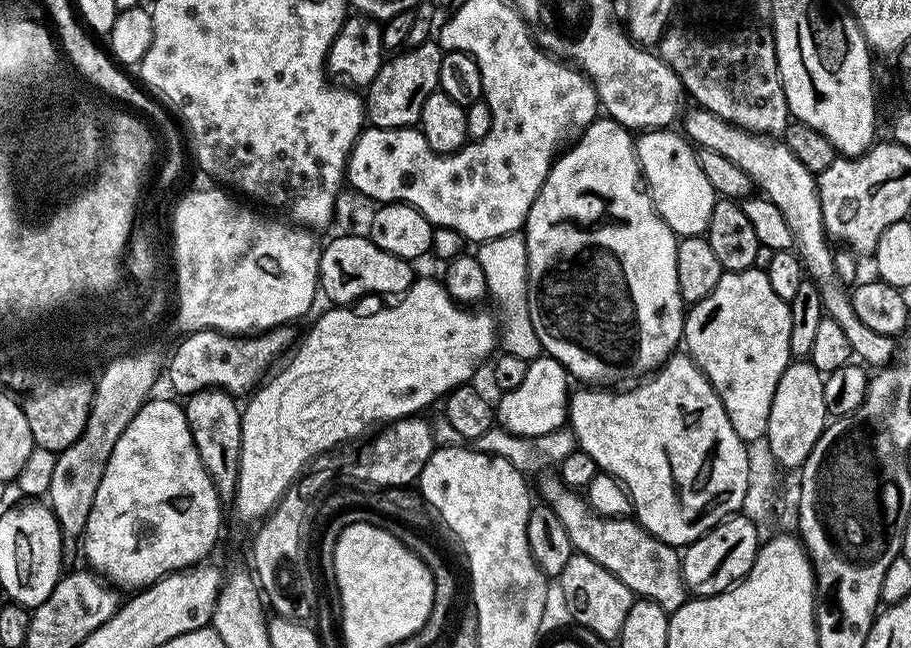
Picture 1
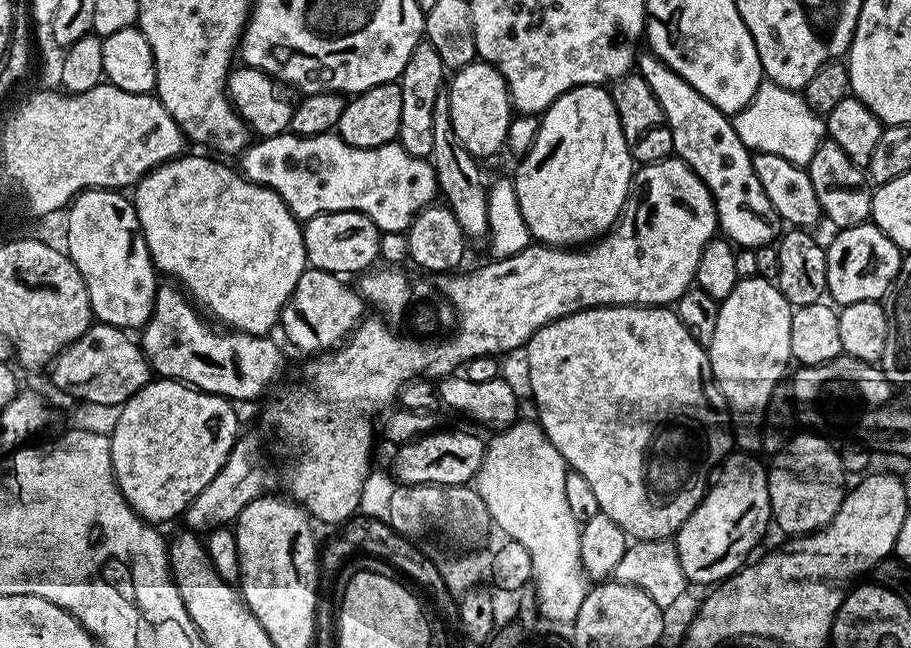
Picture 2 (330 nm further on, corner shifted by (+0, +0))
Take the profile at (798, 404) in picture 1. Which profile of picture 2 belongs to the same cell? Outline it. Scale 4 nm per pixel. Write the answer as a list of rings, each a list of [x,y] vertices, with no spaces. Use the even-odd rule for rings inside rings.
[[[812,430],[797,431],[789,439],[788,443],[771,457],[772,464],[768,468],[768,489],[770,490],[770,506],[772,507],[772,519],[775,527],[789,532],[789,537],[806,536],[810,532],[817,532],[822,526],[838,514],[838,506],[842,506],[846,485],[846,473],[840,461],[840,452],[831,444],[829,437],[817,434]]]

